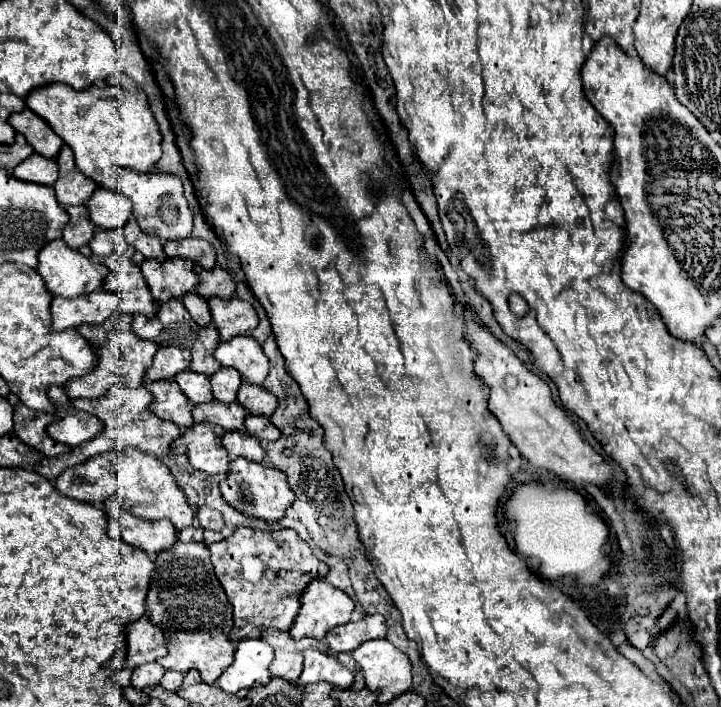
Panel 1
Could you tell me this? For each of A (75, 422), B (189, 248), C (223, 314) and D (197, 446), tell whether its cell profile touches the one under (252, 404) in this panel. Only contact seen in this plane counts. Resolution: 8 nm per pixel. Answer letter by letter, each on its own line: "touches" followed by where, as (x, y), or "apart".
A: apart
B: apart
C: apart
D: apart

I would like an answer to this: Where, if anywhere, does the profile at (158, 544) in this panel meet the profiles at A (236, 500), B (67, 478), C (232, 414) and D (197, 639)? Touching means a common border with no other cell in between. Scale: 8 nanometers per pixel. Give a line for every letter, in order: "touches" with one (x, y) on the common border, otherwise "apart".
A: apart
B: touches (139, 515)
C: apart
D: touches (166, 548)

